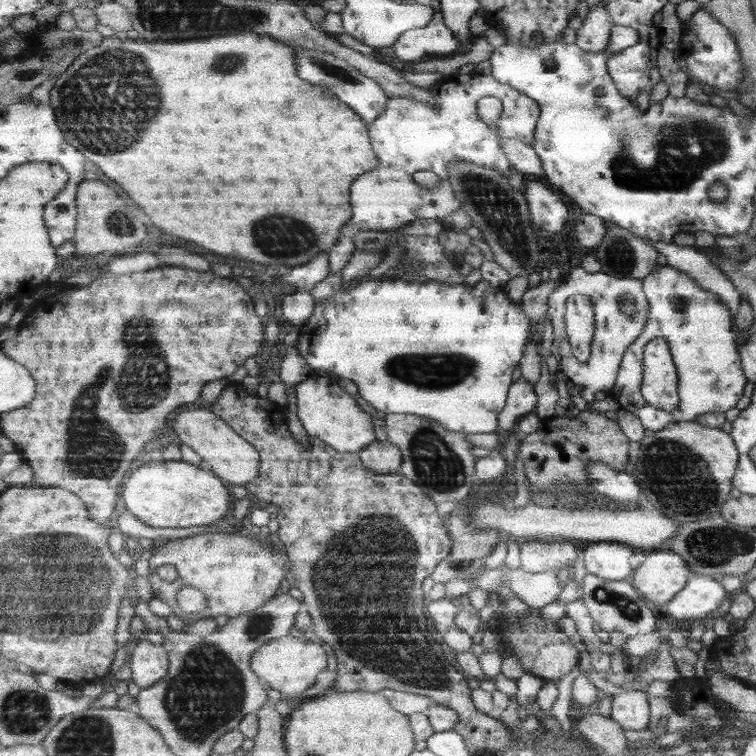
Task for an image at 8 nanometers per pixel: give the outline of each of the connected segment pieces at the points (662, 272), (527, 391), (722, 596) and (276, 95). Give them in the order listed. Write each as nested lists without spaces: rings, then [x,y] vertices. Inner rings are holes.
[[[667,265],[662,266],[659,271],[652,271],[647,274],[642,279],[642,284],[650,306],[648,321],[642,329],[642,334],[634,340],[627,352],[624,353],[615,388],[608,390],[608,394],[616,398],[616,402],[620,404],[622,409],[635,414],[640,419],[642,426],[651,431],[663,429],[668,423],[695,421],[696,416],[700,416],[700,414],[708,414],[710,417],[710,414],[724,413],[726,410],[734,408],[742,398],[744,386],[746,386],[748,380],[744,376],[744,370],[742,370],[741,356],[738,346],[736,346],[736,334],[732,332],[734,322],[732,314],[728,312],[728,306],[716,294],[706,292],[706,288],[702,290],[692,276]],[[658,337],[668,341],[668,348],[678,375],[678,407],[670,412],[663,412],[656,410],[655,407],[647,406],[640,390],[642,371],[644,371],[644,368],[642,368],[644,345],[648,340]]]
[[[526,378],[513,383],[506,408],[500,415],[501,428],[514,430],[525,415],[536,412],[539,402],[536,384],[530,384]]]
[[[690,576],[684,588],[662,607],[666,615],[676,620],[710,617],[727,598],[720,581],[706,576]]]
[[[256,32],[211,37],[210,40],[194,39],[194,42],[150,42],[143,38],[131,40],[124,35],[114,35],[105,38],[100,46],[91,46],[70,65],[66,74],[58,78],[58,86],[55,84],[52,89],[52,102],[56,106],[60,126],[64,126],[64,132],[68,134],[67,139],[84,154],[88,154],[88,158],[92,158],[92,162],[96,162],[110,178],[114,178],[158,228],[172,236],[196,242],[208,250],[254,260],[266,264],[270,270],[280,272],[312,262],[320,252],[329,252],[334,247],[342,234],[342,228],[352,220],[352,184],[366,172],[366,168],[376,170],[380,165],[380,156],[370,138],[369,124],[363,120],[363,116],[347,102],[340,100],[332,90],[322,90],[302,80],[296,70],[294,54],[296,52],[288,44]],[[126,74],[134,76],[134,80],[124,82]]]

